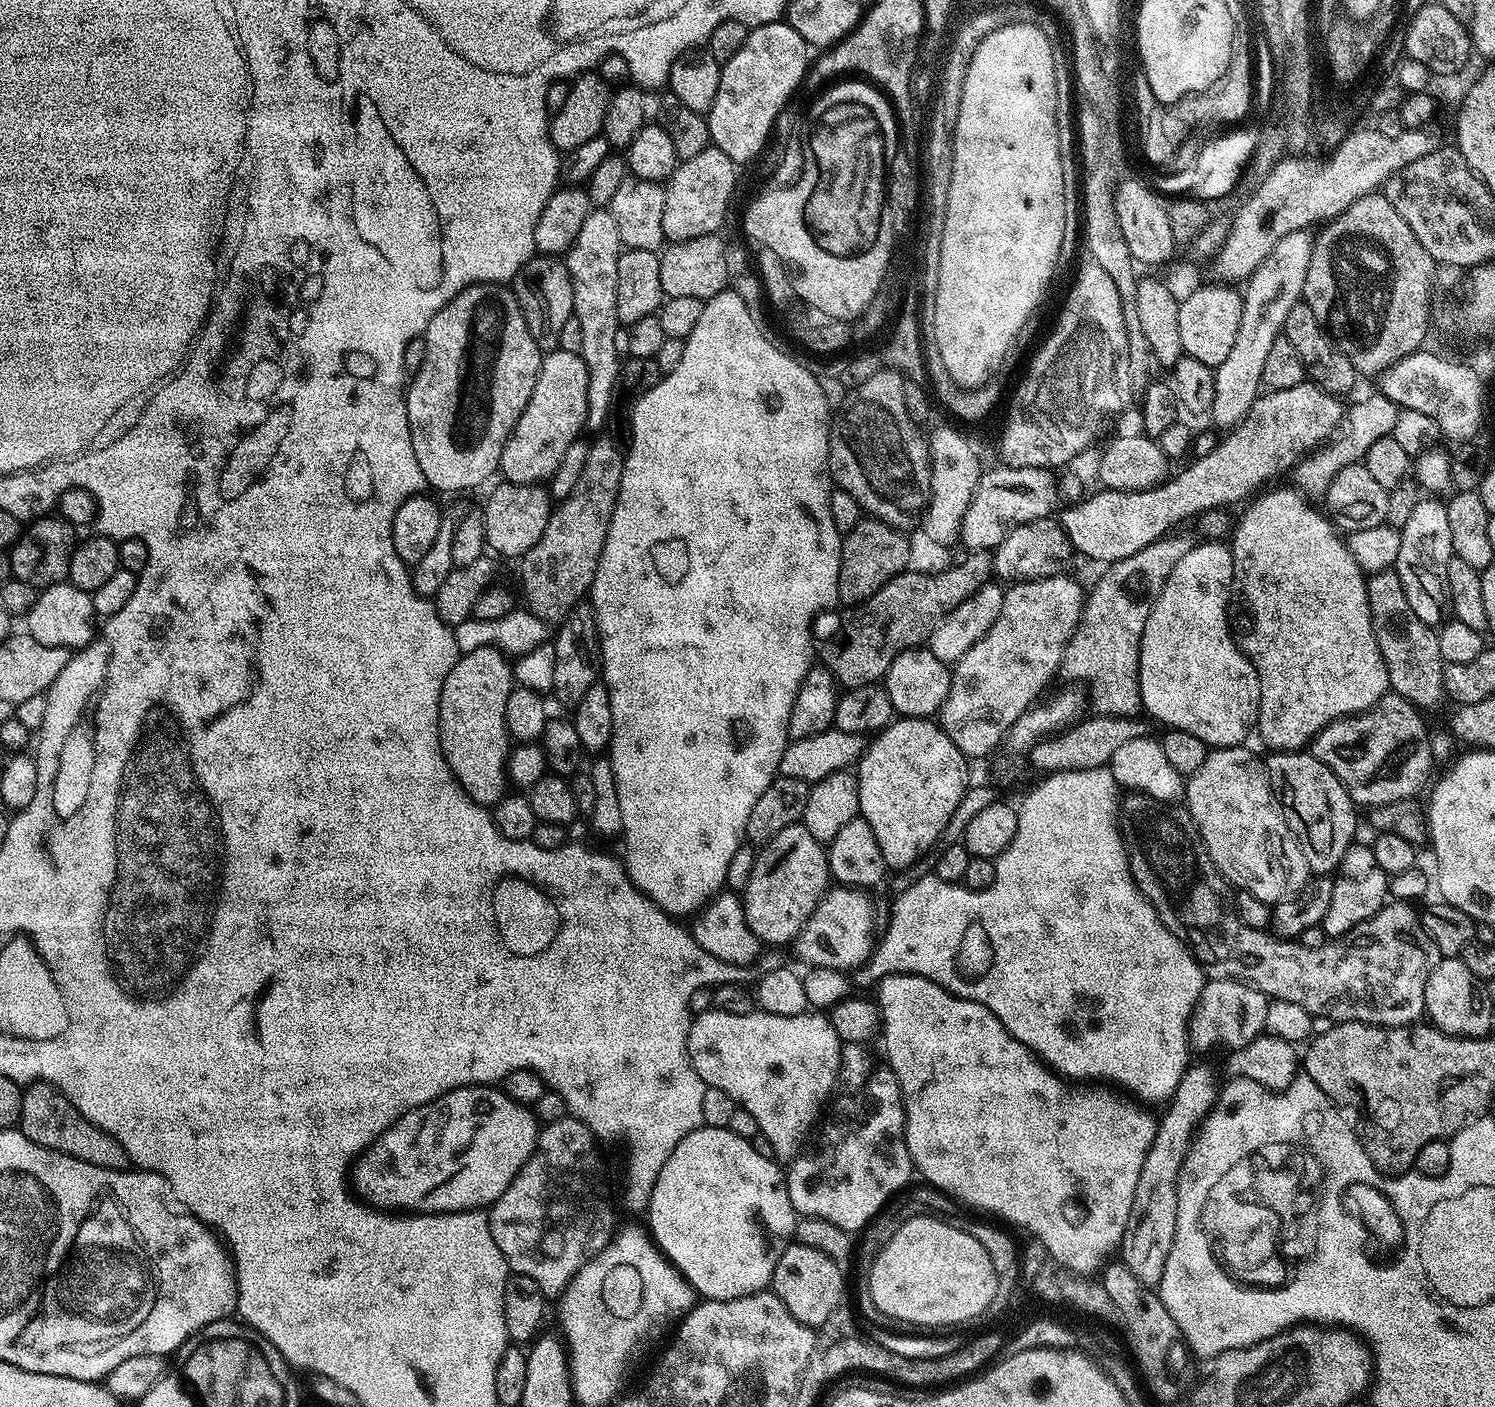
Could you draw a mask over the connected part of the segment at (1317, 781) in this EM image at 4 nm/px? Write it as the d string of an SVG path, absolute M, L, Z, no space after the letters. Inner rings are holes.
M1273 751L1271 755L1266 760L1270 786L1276 791L1286 822L1296 835L1302 854L1306 854L1309 873L1335 873L1346 850L1357 839L1357 805L1353 804L1340 779L1322 762L1318 762L1318 758L1314 758L1311 751Z

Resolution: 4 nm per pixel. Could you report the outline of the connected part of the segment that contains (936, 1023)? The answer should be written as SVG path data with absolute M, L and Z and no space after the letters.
M896 972L893 976L887 976L882 978L880 983L875 985L874 1003L880 1010L880 1022L882 1025L882 1037L884 1036L884 1052L888 1055L886 1060L887 1067L894 1070L894 1074L898 1078L898 1082L902 1086L902 1098L904 1099L904 1137L906 1138L906 1146L908 1147L908 1153L912 1159L912 1167L917 1173L920 1172L925 1176L923 1178L929 1185L932 1185L936 1189L940 1189L948 1198L953 1201L961 1200L964 1204L969 1204L972 1208L981 1208L984 1212L993 1212L996 1216L1001 1216L1004 1220L1009 1220L1010 1223L1016 1224L1017 1229L1029 1227L1032 1230L1038 1230L1039 1237L1045 1239L1046 1246L1055 1249L1055 1254L1060 1256L1062 1262L1073 1264L1079 1268L1085 1268L1098 1262L1099 1257L1102 1255L1102 1250L1106 1250L1110 1246L1110 1242L1115 1240L1121 1230L1126 1230L1126 1222L1130 1218L1130 1206L1134 1202L1134 1190L1138 1186L1138 1174L1142 1174L1142 1162L1146 1162L1146 1154L1150 1150L1150 1146L1154 1142L1156 1137L1157 1121L1151 1118L1150 1115L1144 1114L1136 1110L1132 1106L1122 1104L1118 1100L1107 1100L1104 1096L1096 1096L1088 1104L1088 1109L1084 1109L1084 1104L1080 1100L1072 1100L1070 1093L1064 1089L1065 1081L1061 1077L1057 1076L1051 1068L1045 1066L1041 1061L1036 1059L1036 1055L1033 1054L1026 1046L1022 1046L1022 1042L1015 1040L1007 1030L1002 1026L1002 1022L998 1022L998 1018L994 1018L994 1014L990 1014L990 1010L986 1010L986 1006L982 1006L978 1002L970 1002L969 1000L963 1000L958 998L954 994L950 994L942 986L938 986L930 978L922 978L921 976L912 976L908 972Z

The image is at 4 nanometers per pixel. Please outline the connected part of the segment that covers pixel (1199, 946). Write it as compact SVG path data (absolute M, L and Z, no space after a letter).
M1129 791L1127 794L1119 797L1118 823L1120 825L1120 836L1124 840L1124 851L1128 854L1128 868L1132 871L1132 877L1138 886L1138 890L1148 899L1150 906L1154 906L1158 918L1162 918L1164 925L1167 926L1178 939L1183 940L1184 943L1191 948L1192 955L1195 956L1196 961L1199 962L1201 968L1204 969L1205 977L1207 977L1208 980L1240 980L1244 984L1250 984L1252 987L1262 990L1272 1000L1295 1002L1297 1006L1302 1006L1302 1010L1309 1012L1312 1017L1320 1018L1320 1016L1325 1016L1328 1022L1349 1020L1350 1022L1362 1022L1363 1024L1378 1024L1382 1028L1402 1028L1415 1025L1417 1021L1419 1021L1416 1019L1418 1019L1419 1016L1423 1017L1425 1015L1424 999L1426 998L1426 978L1430 978L1430 970L1434 970L1434 966L1438 966L1438 962L1442 957L1438 946L1428 937L1426 930L1420 925L1420 917L1417 909L1412 909L1415 907L1413 907L1411 903L1385 903L1384 907L1378 910L1378 914L1374 914L1366 922L1354 926L1354 930L1350 930L1344 936L1329 939L1322 946L1307 948L1306 946L1302 946L1295 939L1281 938L1279 935L1273 934L1271 931L1263 928L1251 928L1240 920L1240 913L1237 912L1234 907L1234 896L1230 891L1230 885L1214 866L1214 862L1202 842L1200 832L1196 829L1196 823L1193 822L1192 815L1188 813L1187 807L1181 806L1176 802L1167 804L1161 800L1155 800L1146 795L1145 792Z

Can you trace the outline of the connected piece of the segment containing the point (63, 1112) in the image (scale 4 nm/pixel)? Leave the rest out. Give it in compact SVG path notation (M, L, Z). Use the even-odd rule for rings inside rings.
M37 1080L23 1089L18 1131L38 1146L46 1146L82 1162L90 1162L90 1166L124 1170L130 1164L126 1150L122 1150L118 1138L106 1134L106 1130L94 1126L94 1122L82 1118L74 1102L70 1102L66 1094L62 1094L45 1080Z

